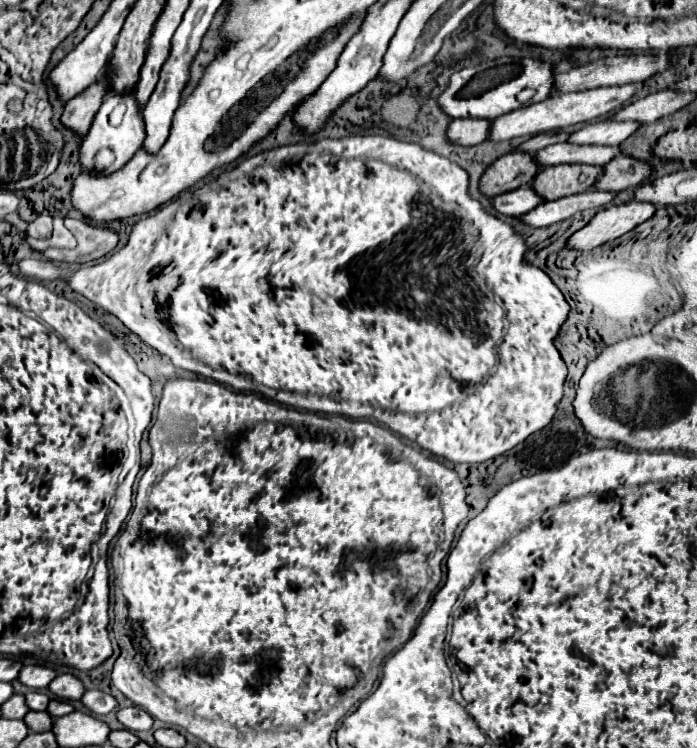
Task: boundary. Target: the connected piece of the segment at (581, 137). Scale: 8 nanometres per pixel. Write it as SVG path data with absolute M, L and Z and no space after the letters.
M598 120L582 126L580 130L572 132L568 142L582 144L582 146L614 146L626 140L630 134L638 130L638 122L612 122L612 120Z

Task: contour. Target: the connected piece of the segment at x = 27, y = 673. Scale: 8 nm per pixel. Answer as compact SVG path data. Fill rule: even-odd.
M24 666L20 670L20 676L18 676L18 680L24 686L34 688L34 690L48 688L50 680L54 680L54 678L56 678L56 672L50 668L44 668L44 666Z

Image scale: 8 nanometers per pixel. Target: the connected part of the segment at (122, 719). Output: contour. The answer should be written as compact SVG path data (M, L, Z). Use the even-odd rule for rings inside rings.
M120 708L116 712L118 722L130 730L130 732L138 732L138 730L150 730L152 728L152 716L148 712L144 712L142 708Z

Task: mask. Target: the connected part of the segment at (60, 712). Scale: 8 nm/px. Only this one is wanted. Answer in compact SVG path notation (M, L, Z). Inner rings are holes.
M50 700L48 708L46 708L46 712L48 712L52 718L64 716L64 714L68 714L68 712L72 712L72 710L74 710L74 708L72 708L68 702L64 702L64 700Z

